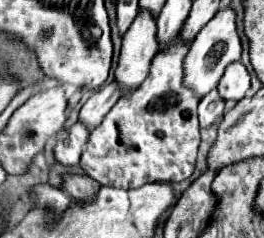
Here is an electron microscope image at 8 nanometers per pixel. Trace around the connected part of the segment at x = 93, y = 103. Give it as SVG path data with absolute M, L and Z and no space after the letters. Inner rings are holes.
M109 81L105 85L101 85L101 89L97 89L87 103L81 107L79 113L79 121L83 121L89 129L95 129L95 125L99 125L99 121L103 121L103 117L111 111L111 107L119 101L121 87L117 81Z

